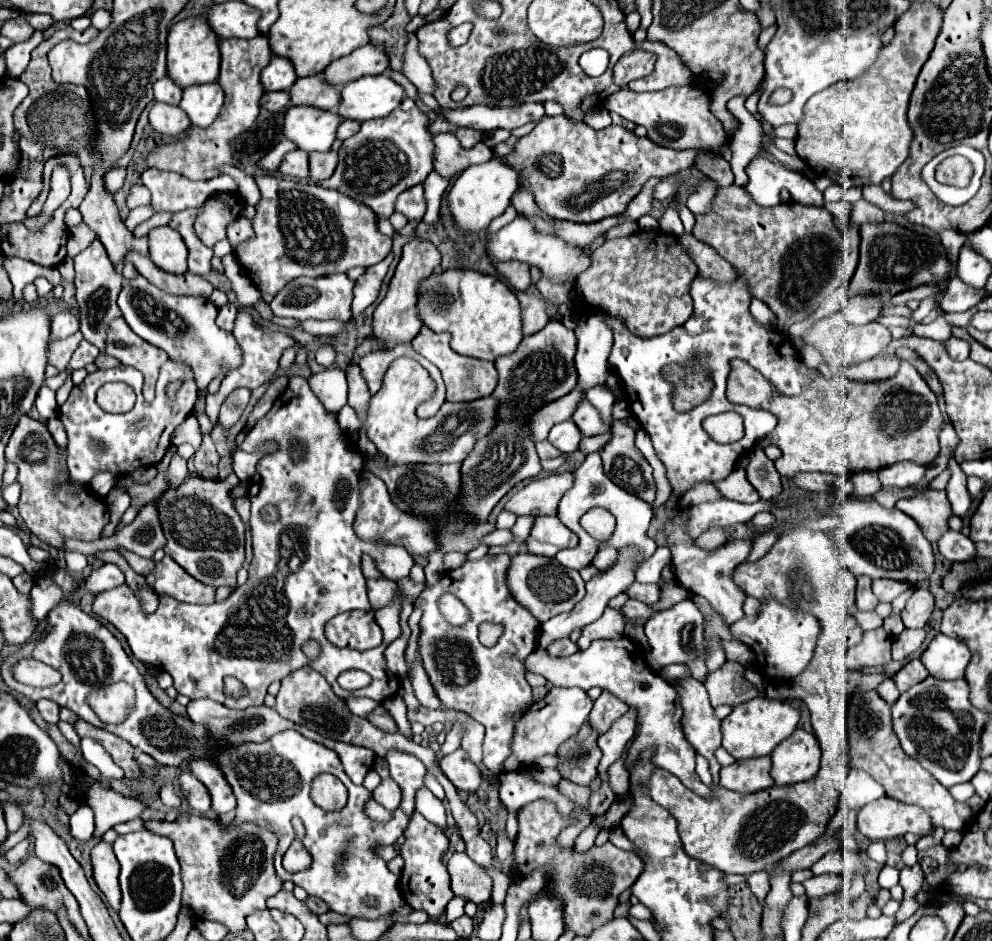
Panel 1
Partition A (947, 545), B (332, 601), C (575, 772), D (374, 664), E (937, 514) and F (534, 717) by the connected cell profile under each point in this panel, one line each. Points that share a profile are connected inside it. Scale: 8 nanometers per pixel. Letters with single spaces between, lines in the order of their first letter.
A
B D
C
E
F

